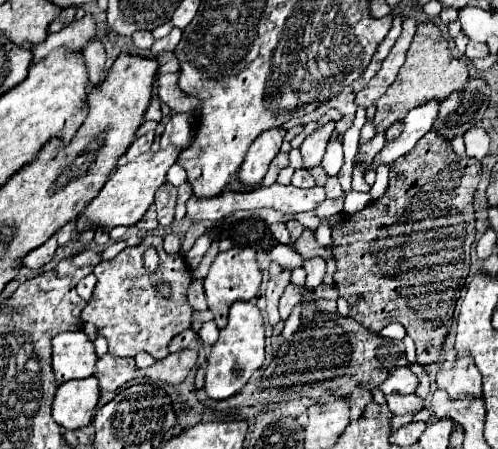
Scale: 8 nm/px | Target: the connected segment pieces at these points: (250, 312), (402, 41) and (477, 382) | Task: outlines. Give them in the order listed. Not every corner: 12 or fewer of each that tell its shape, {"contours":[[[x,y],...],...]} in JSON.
{"contours":[[[230,307],[206,365],[212,399],[236,395],[264,363],[264,321]],[[416,19],[402,23],[402,35],[380,71],[356,95],[372,105],[394,83],[416,33]],[[446,351],[436,385],[450,397],[480,395],[482,375],[472,355]]]}

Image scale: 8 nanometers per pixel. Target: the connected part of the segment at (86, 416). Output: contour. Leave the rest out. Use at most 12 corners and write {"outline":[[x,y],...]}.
{"outline":[[96,377],[66,381],[52,417],[64,429],[92,423]]}

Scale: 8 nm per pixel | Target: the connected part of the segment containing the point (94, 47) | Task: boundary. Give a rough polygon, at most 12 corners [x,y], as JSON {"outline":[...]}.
{"outline":[[100,41],[84,47],[90,81],[102,81],[106,53]]}

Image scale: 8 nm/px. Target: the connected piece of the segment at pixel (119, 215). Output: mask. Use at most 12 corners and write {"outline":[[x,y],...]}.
{"outline":[[182,147],[148,151],[110,175],[80,215],[88,227],[136,225]]}

